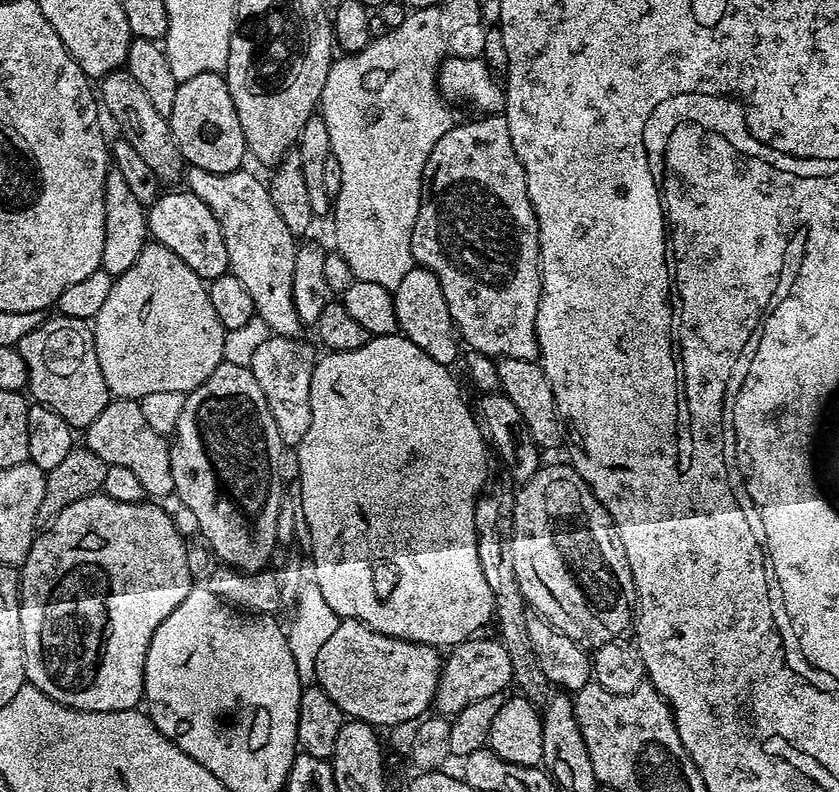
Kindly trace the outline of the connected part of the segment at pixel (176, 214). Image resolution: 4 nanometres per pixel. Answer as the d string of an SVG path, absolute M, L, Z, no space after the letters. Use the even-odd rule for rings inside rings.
M168 190L157 196L152 207L147 209L148 230L151 239L157 244L166 246L194 270L206 282L211 282L229 271L226 242L222 242L222 230L218 226L218 218L193 192Z

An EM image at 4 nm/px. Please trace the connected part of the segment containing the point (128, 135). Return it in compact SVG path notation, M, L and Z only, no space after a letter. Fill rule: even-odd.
M117 70L103 77L98 84L98 100L103 111L108 112L116 119L120 127L119 135L146 162L146 166L156 175L161 185L172 186L176 179L183 177L186 172L186 161L184 155L178 150L178 146L172 137L172 128L168 124L168 118L158 114L150 103L150 97L144 93L142 86L126 70Z

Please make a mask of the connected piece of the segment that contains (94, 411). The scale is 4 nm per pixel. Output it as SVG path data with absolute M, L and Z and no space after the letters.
M52 314L14 346L22 354L22 362L26 362L31 399L66 418L73 430L87 430L94 418L106 410L110 393L106 378L102 378L102 366L98 366L89 321Z

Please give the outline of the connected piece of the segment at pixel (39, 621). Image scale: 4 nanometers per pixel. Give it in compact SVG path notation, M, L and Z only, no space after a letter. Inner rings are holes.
M103 494L78 498L78 502L70 502L70 506L66 506L66 510L62 510L62 514L58 514L58 518L54 518L52 523L33 539L30 554L26 554L19 569L24 675L27 683L33 684L38 690L42 690L42 694L54 698L59 704L65 704L67 708L79 712L113 712L136 708L144 700L144 667L150 642L154 638L154 630L158 630L158 626L162 626L162 622L170 618L170 614L179 606L182 598L186 598L186 594L190 594L194 587L192 568L188 565L188 548L184 545L175 522L156 504L159 503L118 502Z

